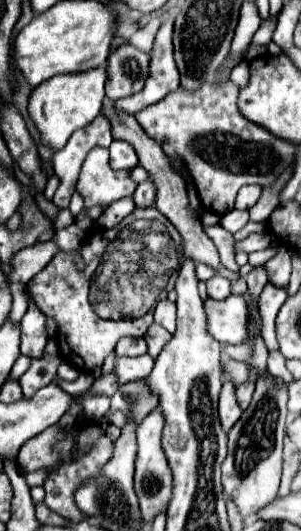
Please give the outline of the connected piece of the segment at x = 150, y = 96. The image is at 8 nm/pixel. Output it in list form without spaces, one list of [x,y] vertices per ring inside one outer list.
[[[173,17],[163,23],[155,35],[155,43],[151,49],[149,61],[149,77],[145,87],[125,99],[115,101],[115,107],[121,111],[129,111],[131,115],[161,101],[167,93],[173,91]]]

